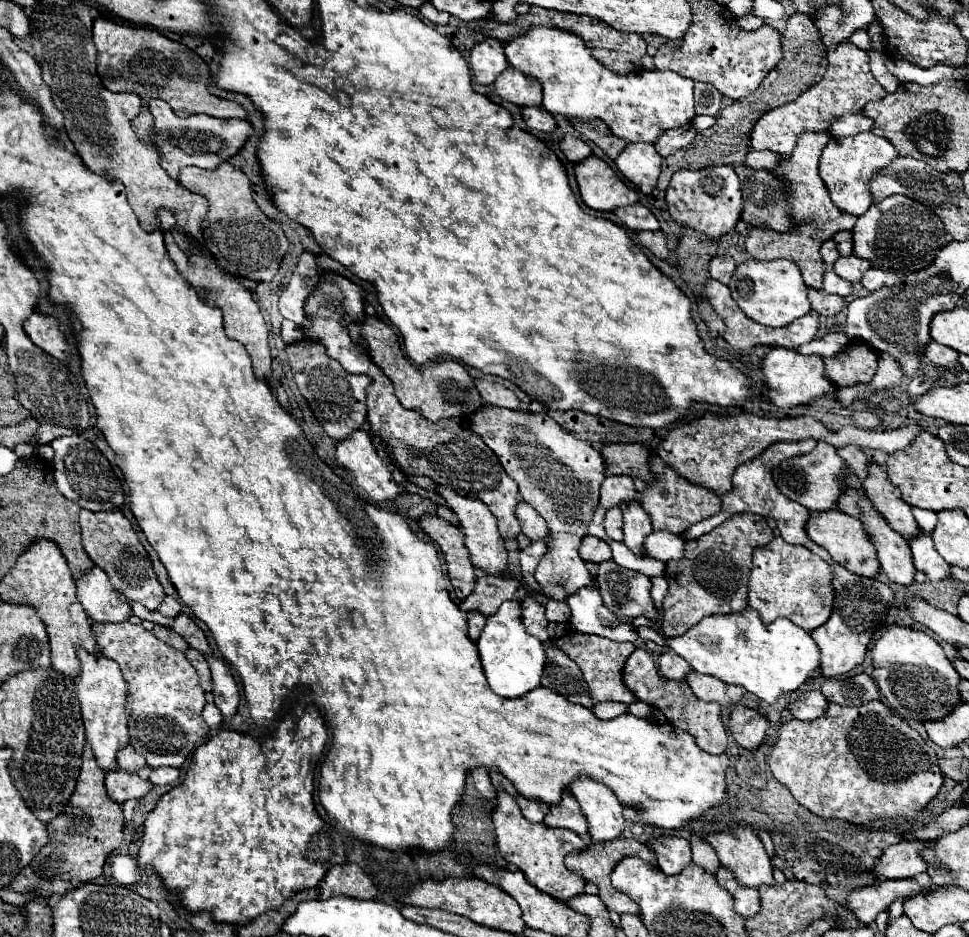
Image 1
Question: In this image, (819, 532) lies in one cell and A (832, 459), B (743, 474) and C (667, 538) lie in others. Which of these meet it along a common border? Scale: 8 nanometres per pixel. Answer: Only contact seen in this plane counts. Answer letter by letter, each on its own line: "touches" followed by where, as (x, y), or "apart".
A: touches (822, 511)
B: touches (816, 542)
C: apart

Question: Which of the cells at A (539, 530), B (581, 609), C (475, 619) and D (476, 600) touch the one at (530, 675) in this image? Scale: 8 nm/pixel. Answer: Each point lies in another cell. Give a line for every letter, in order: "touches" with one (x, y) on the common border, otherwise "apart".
A: apart
B: apart
C: touches (481, 629)
D: touches (503, 602)

